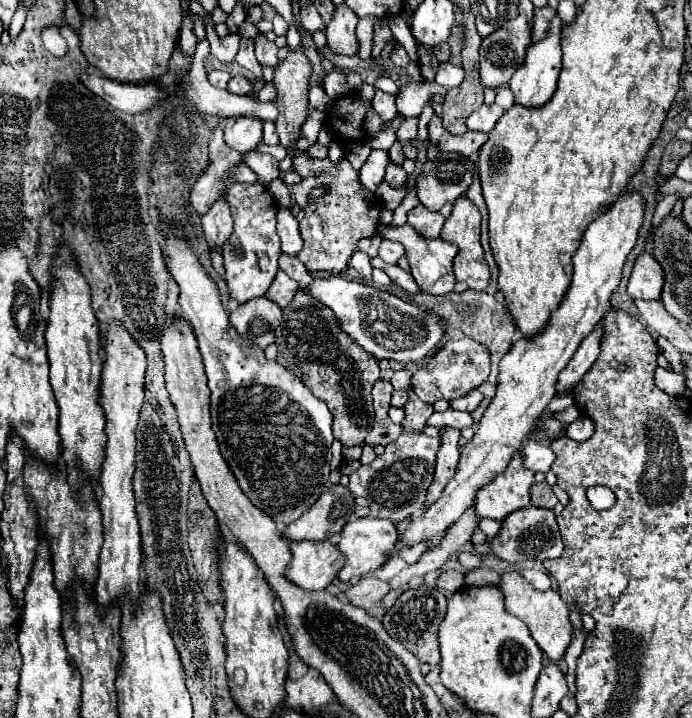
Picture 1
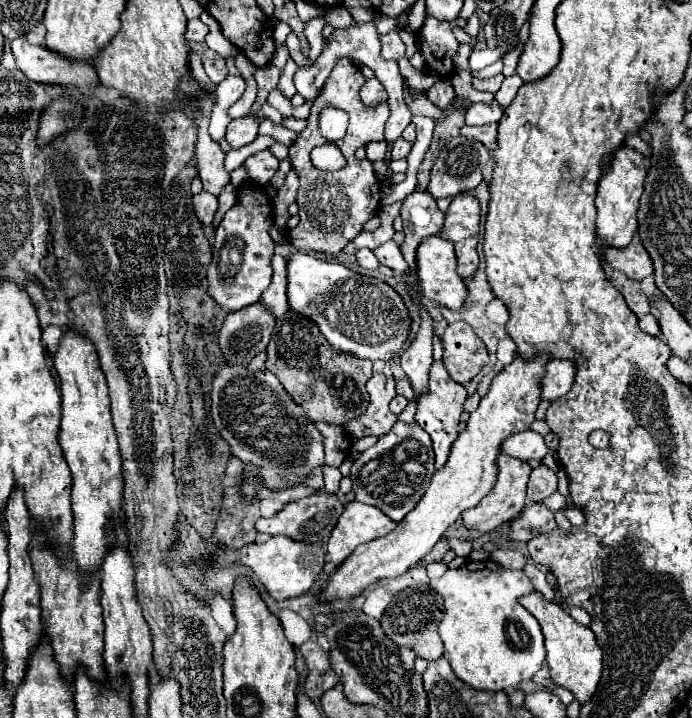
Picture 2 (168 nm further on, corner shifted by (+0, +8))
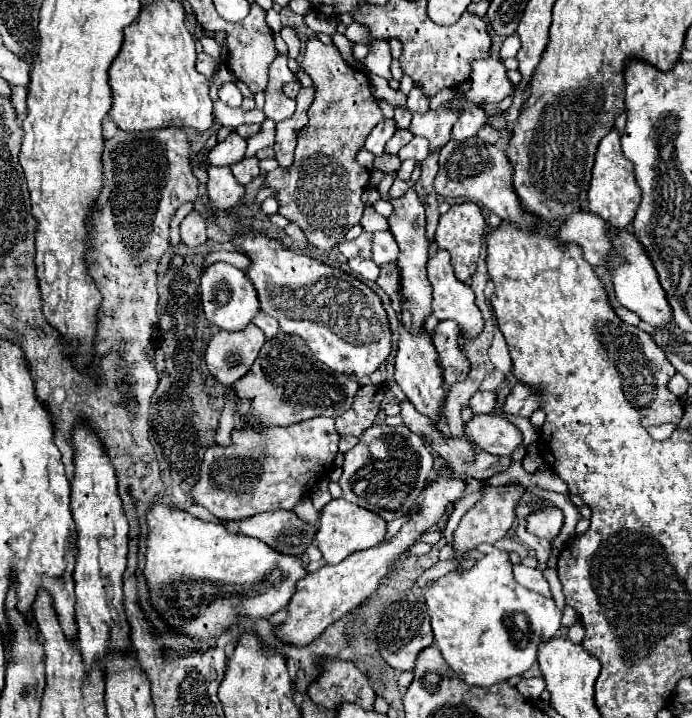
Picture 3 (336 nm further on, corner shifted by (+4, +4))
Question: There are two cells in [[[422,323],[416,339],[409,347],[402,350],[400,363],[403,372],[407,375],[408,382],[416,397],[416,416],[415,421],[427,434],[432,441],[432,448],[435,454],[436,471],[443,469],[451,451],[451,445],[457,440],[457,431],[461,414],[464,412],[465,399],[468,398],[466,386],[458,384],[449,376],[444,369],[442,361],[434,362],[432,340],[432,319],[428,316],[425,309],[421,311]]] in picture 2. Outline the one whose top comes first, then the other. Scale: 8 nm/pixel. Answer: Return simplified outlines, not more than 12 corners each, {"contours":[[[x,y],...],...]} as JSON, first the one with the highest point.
{"contours":[[[425,309],[400,363],[416,398],[428,392],[434,364],[432,319]],[[434,362],[415,421],[432,441],[436,471],[457,440],[466,386]]]}

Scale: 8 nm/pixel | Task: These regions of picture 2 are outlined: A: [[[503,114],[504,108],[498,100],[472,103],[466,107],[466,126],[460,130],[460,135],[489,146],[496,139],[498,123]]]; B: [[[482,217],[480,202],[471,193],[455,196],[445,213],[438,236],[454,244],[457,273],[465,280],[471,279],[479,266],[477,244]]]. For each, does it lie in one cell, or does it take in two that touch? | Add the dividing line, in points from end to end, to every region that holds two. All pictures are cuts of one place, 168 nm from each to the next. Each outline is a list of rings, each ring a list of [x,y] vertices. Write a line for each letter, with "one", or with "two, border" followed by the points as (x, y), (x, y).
A: two, border (497, 123), (481, 124), (466, 125)
B: one

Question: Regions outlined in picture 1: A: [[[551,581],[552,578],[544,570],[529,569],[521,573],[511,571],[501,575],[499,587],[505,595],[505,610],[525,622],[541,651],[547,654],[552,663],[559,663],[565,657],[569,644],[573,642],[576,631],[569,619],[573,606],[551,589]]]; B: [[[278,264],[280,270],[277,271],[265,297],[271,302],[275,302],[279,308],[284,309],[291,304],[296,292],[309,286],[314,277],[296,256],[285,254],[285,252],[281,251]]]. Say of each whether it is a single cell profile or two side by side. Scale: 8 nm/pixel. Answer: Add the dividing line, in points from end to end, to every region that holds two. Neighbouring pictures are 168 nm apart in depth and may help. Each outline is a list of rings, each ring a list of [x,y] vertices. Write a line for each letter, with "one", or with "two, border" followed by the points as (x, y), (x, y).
A: two, border (520, 575), (539, 589), (550, 589)
B: two, border (280, 269), (288, 274), (301, 289)

